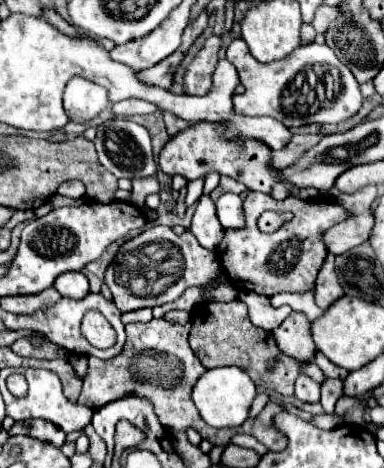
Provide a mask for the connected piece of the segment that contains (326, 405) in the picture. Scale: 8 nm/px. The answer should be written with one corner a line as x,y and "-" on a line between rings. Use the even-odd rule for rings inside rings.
326,378
326,380
320,384
320,388
322,388
320,404
322,404
322,408
324,408
328,414
332,414
336,400
342,396
342,380

